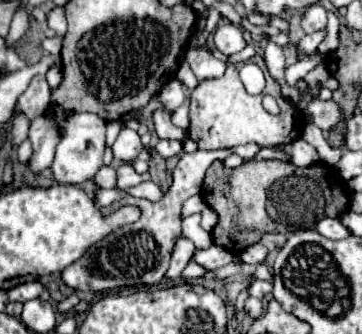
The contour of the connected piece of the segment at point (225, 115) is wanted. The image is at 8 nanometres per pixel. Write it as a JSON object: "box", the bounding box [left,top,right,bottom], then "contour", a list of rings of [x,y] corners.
{"box":[188,55,302,149],"contour":[[[254,55],[252,61],[262,67],[266,73],[268,83],[270,83],[270,95],[278,101],[280,105],[280,115],[270,115],[262,107],[262,97],[264,95],[248,95],[240,77],[238,69],[242,67],[240,63],[228,65],[226,73],[216,79],[206,79],[200,81],[198,87],[190,95],[190,127],[188,127],[188,137],[198,145],[198,149],[224,149],[224,147],[234,147],[234,145],[246,145],[246,143],[258,143],[262,147],[272,147],[280,143],[288,143],[296,139],[302,131],[296,131],[302,127],[302,113],[296,105],[288,103],[282,93],[280,93],[280,83],[272,79],[272,75],[266,69],[264,57]]]}

